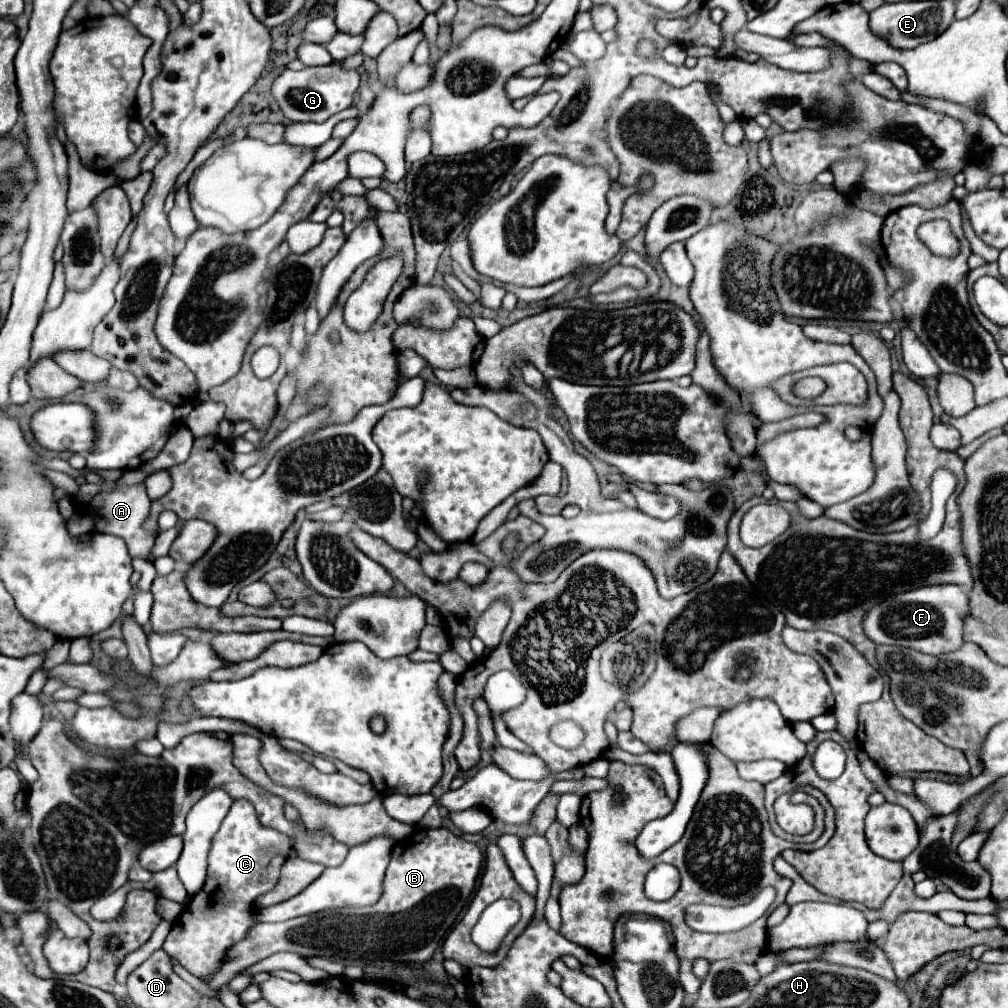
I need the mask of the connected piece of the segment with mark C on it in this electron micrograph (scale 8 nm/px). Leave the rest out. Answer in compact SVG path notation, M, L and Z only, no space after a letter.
M234 800L230 812L226 814L220 830L216 832L216 836L212 840L212 848L208 854L208 876L206 876L204 888L196 896L192 896L188 908L176 918L176 924L168 932L168 936L162 944L162 950L166 954L170 954L172 958L176 958L196 978L204 978L204 980L212 978L222 968L222 964L226 960L226 950L232 948L236 942L244 940L248 930L258 924L254 920L254 914L256 914L254 900L258 896L270 892L278 884L280 868L286 862L290 850L292 850L290 836L280 834L270 828L264 828L258 822L256 810L252 808L252 804L248 800Z

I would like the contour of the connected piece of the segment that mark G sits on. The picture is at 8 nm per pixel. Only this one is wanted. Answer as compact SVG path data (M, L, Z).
M340 64L312 66L300 72L284 70L272 86L272 96L278 100L280 110L290 122L324 122L332 114L346 110L354 102L354 94L360 86L360 74L356 70L342 70Z

